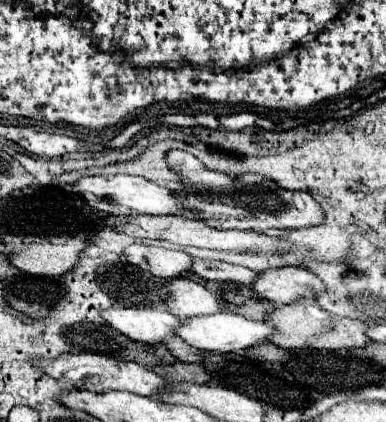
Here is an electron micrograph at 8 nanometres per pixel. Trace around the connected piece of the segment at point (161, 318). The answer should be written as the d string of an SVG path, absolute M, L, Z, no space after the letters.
M111 306L109 310L101 310L101 318L113 330L145 344L163 342L163 338L171 336L173 330L181 324L181 320L171 312L161 312L153 308Z

